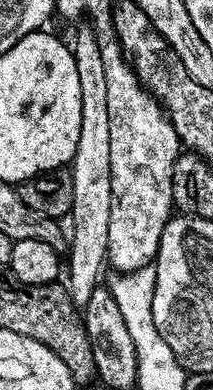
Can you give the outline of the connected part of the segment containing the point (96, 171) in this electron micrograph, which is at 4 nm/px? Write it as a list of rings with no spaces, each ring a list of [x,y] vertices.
[[[84,23],[77,35],[75,41],[72,41],[72,48],[74,51],[74,58],[76,59],[77,74],[79,76],[80,82],[80,95],[81,95],[81,119],[80,119],[80,138],[76,147],[76,155],[73,156],[73,159],[70,164],[70,172],[73,177],[74,183],[74,199],[70,211],[70,221],[72,221],[72,241],[68,243],[68,249],[70,245],[70,257],[68,259],[68,279],[66,279],[67,288],[70,290],[70,297],[73,300],[75,306],[79,309],[86,307],[89,296],[92,295],[92,291],[99,286],[100,281],[98,277],[100,271],[103,269],[106,263],[106,253],[108,247],[108,222],[111,219],[111,201],[112,201],[112,187],[111,187],[111,152],[109,150],[109,120],[108,120],[108,90],[105,87],[105,72],[104,72],[104,61],[100,56],[100,49],[98,39],[93,32],[93,26]]]

